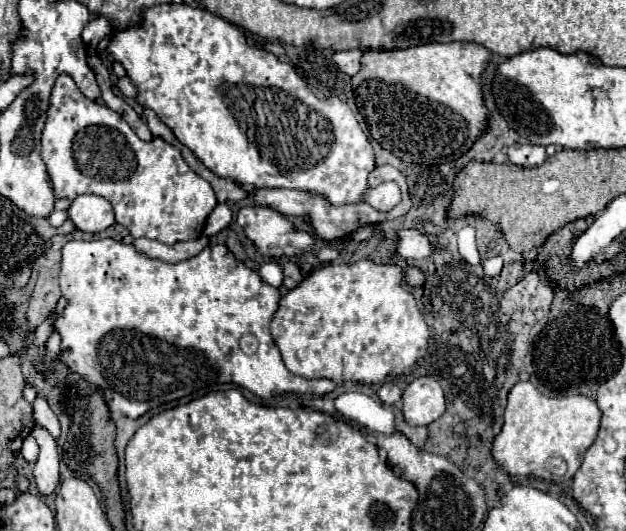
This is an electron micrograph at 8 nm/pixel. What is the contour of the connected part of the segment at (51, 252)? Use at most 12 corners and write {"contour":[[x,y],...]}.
{"contour":[[82,231],[52,237],[38,257],[38,281],[28,307],[30,327],[40,325],[62,297],[62,247],[72,239],[98,239]]}

